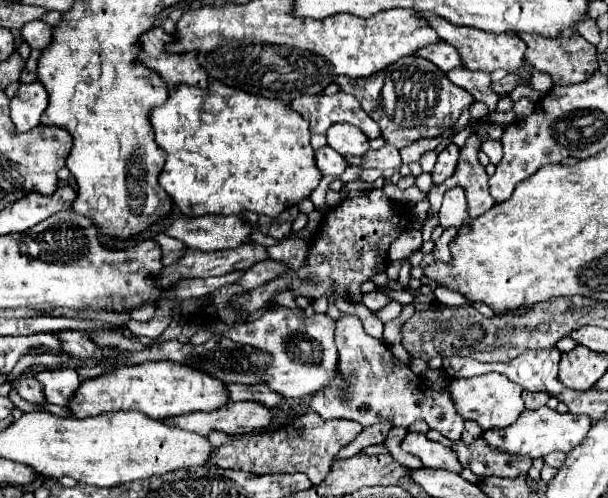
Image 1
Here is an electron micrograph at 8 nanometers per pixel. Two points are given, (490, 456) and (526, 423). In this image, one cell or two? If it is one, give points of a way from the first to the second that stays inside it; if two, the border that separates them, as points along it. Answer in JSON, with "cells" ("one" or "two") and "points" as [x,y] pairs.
{"cells":"two","points":[[483,436],[486,438],[486,441],[490,445],[500,448],[502,451],[507,451],[508,453],[513,454],[527,454],[527,456],[533,458]]}

